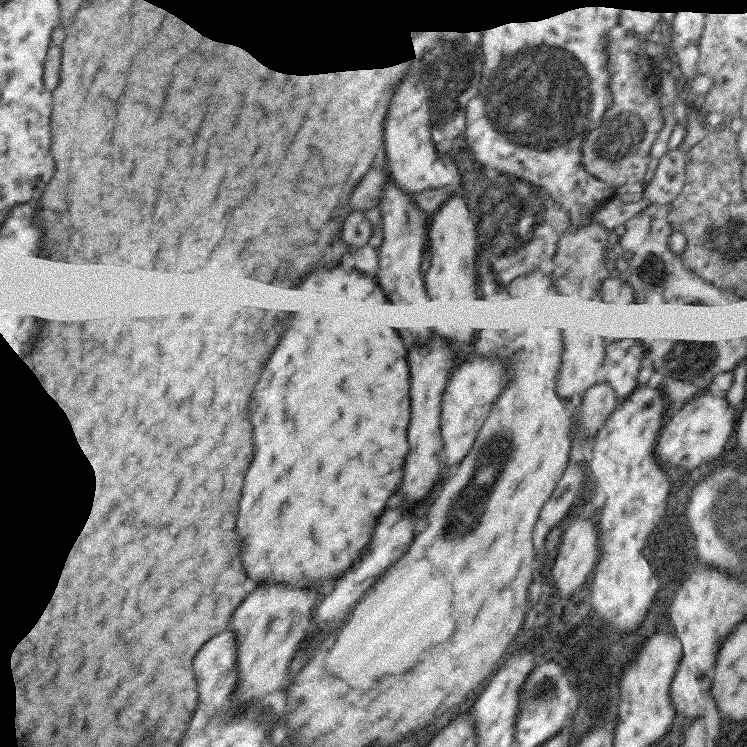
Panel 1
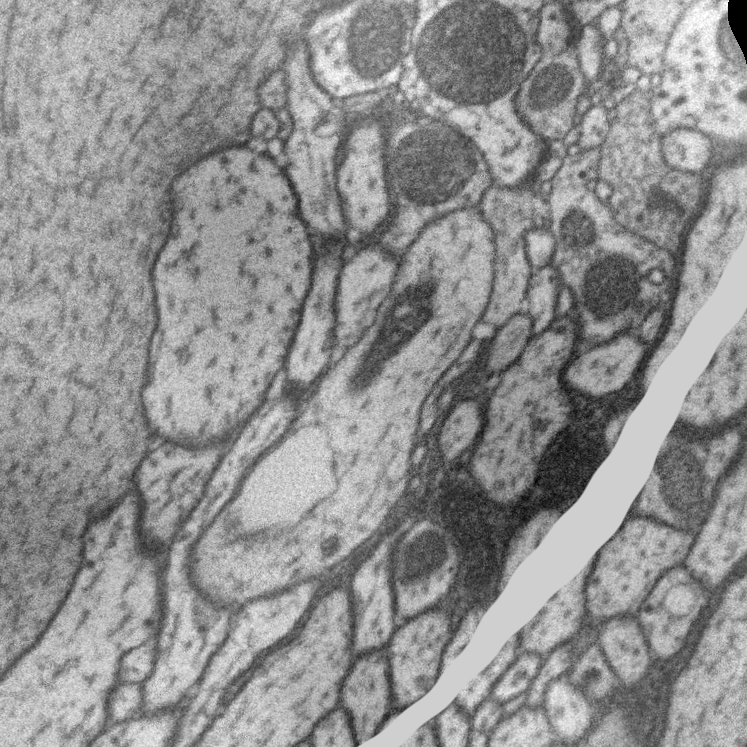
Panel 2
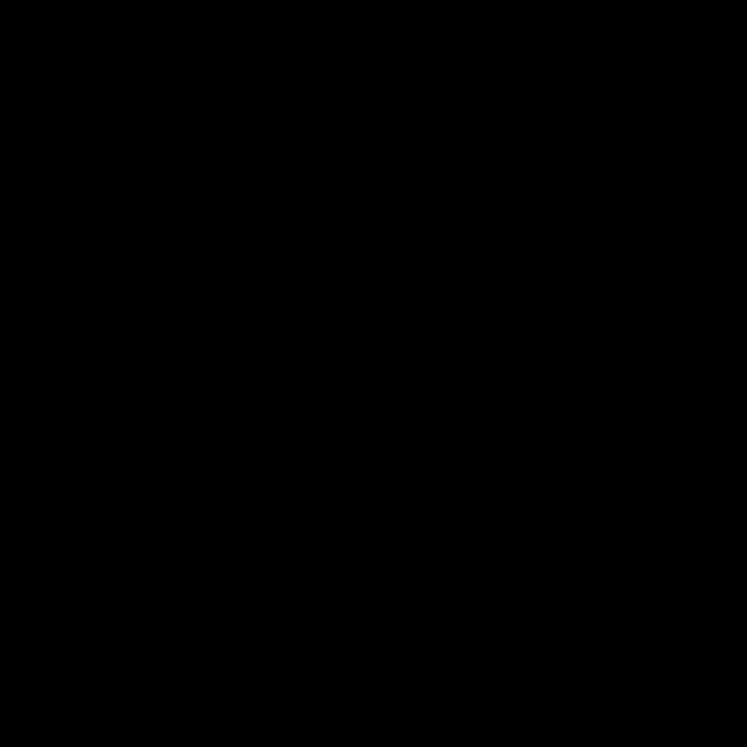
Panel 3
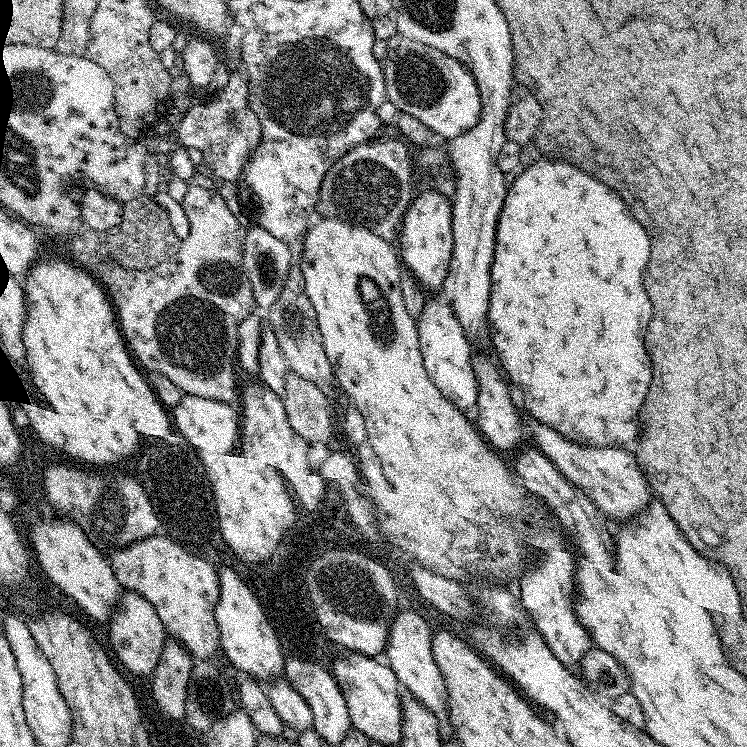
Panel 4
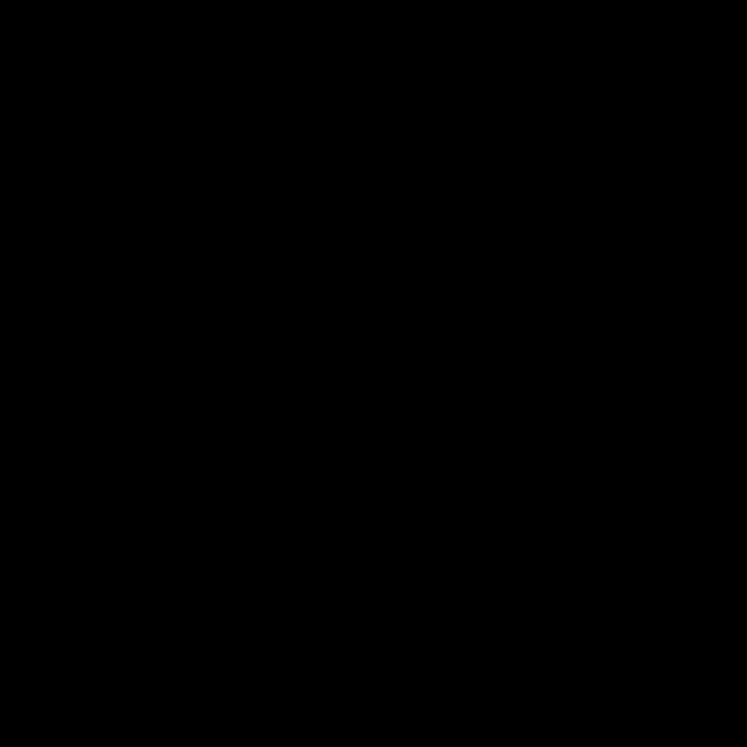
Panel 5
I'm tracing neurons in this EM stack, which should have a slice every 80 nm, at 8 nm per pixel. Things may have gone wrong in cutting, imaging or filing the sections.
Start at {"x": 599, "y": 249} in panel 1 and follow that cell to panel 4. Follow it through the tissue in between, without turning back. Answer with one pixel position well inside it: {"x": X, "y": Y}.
{"x": 293, "y": 319}

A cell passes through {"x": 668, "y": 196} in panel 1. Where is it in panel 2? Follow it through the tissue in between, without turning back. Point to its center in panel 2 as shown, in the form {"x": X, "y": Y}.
{"x": 593, "y": 127}

